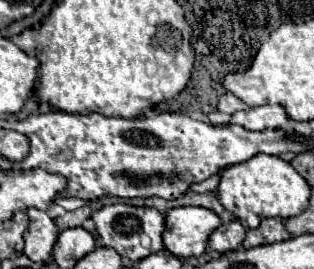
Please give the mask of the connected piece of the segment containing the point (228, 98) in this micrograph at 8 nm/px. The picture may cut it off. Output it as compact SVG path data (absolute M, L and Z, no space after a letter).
M223 94L221 98L219 98L219 106L217 106L221 112L227 112L227 114L235 114L235 112L239 112L239 110L247 110L247 108L251 108L251 106L247 106L243 100L239 100L237 96L233 96L233 94Z

